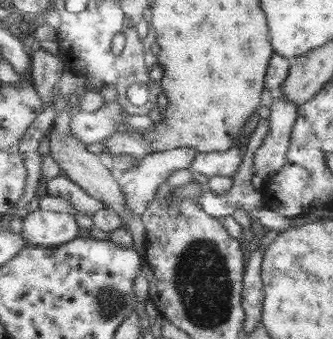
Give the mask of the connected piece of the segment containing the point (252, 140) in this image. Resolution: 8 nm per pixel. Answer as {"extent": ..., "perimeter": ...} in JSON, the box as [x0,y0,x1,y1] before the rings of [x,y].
{"extent":[193,123,268,219],"perimeter":[[[259,123],[251,133],[246,151],[242,155],[240,167],[230,175],[232,187],[221,194],[212,193],[203,188],[200,196],[193,199],[194,203],[210,217],[221,219],[226,215],[232,215],[234,210],[259,210],[262,208],[262,193],[252,188],[250,178],[252,177],[252,155],[254,149],[262,143],[268,125]]]}

